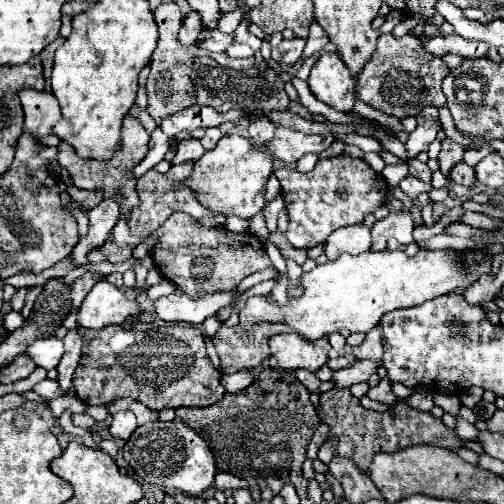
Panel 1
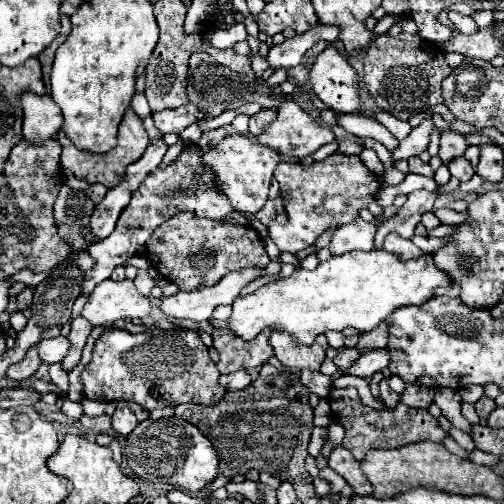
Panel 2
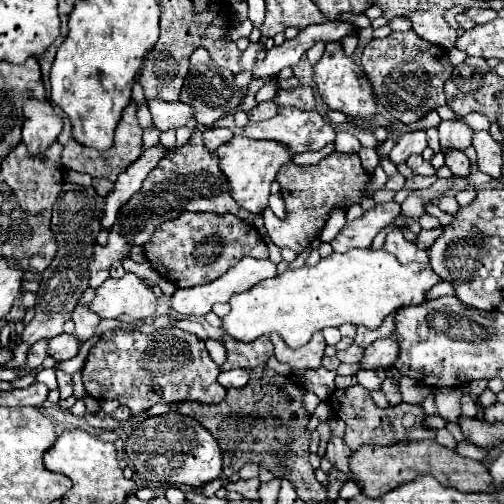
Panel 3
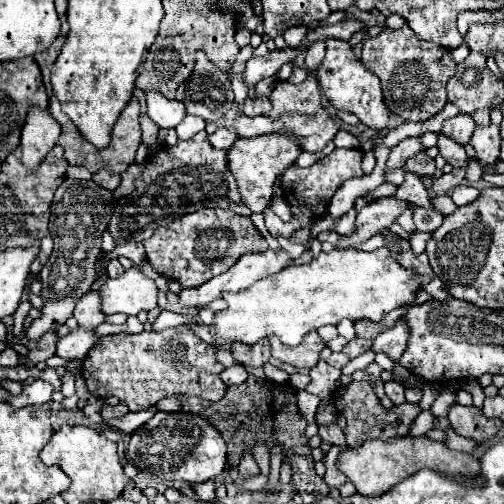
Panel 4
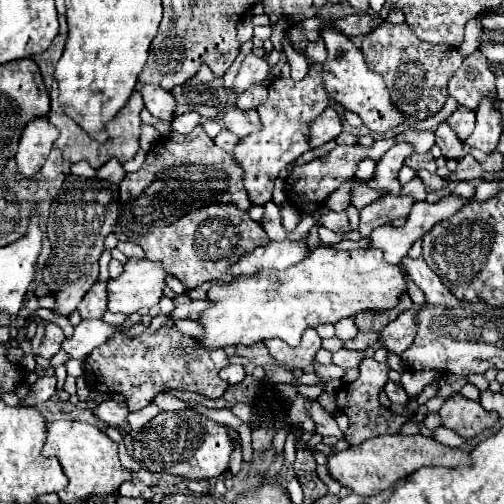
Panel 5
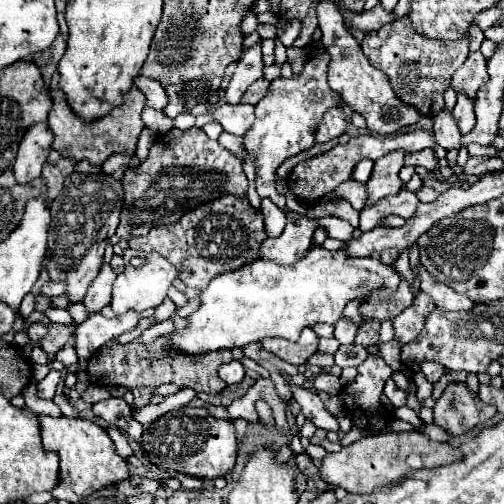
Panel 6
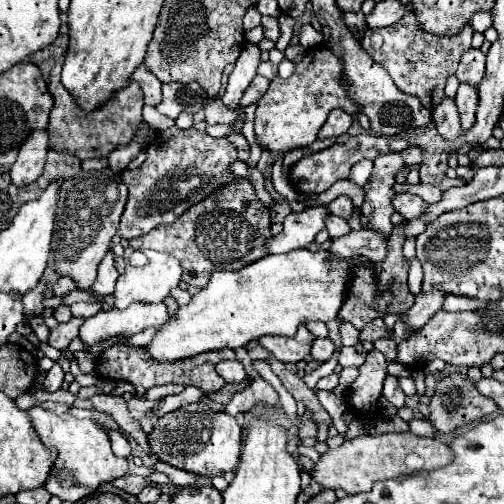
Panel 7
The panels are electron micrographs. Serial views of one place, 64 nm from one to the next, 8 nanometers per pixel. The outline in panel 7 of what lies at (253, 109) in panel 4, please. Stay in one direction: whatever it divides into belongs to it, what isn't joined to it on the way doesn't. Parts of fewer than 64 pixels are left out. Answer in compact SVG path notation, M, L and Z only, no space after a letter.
M256 76L256 78L252 80L252 84L248 86L248 90L244 92L240 106L250 106L250 104L258 102L258 100L264 96L264 92L268 90L268 84L270 84L268 78L264 78L264 76Z

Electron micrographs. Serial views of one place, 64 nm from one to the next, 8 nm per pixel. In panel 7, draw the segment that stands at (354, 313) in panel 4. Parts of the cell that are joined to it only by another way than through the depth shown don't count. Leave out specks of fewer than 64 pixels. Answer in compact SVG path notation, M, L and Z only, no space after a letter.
M294 250L294 252L288 252L288 254L270 254L270 256L264 256L260 258L258 262L254 264L248 264L236 272L214 272L208 286L202 288L198 294L192 296L190 304L188 306L182 306L176 314L176 318L170 318L160 330L158 334L154 336L154 340L146 346L146 352L156 358L158 362L174 362L174 360L182 360L182 358L190 358L190 356L196 356L196 354L202 354L202 352L212 352L212 350L220 350L220 348L240 348L240 346L246 346L250 340L260 340L260 336L268 336L268 334L274 334L274 336L296 336L296 330L300 324L306 324L308 320L320 320L320 322L330 322L330 320L336 320L338 318L338 312L342 308L342 302L344 302L344 296L348 292L348 284L352 282L352 276L354 276L354 266L358 264L364 264L364 266L370 266L372 262L366 258L360 258L356 262L352 260L328 260L328 252L326 250Z

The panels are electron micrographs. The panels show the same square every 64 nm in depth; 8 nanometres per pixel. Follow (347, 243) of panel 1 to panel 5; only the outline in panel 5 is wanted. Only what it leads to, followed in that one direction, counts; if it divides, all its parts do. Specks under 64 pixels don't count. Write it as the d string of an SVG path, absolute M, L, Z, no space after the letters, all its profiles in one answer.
M382 196L360 210L358 232L366 238L374 228L390 224L394 218L408 216L414 200L410 196Z

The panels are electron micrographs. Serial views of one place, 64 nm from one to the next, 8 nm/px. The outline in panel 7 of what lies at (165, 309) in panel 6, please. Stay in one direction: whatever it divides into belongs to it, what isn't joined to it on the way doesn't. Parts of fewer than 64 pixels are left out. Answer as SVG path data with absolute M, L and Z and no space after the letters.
M136 302L126 310L112 308L110 312L100 310L92 318L86 318L80 326L80 340L84 346L94 346L116 336L132 336L148 326L162 326L168 320L166 304L142 304Z

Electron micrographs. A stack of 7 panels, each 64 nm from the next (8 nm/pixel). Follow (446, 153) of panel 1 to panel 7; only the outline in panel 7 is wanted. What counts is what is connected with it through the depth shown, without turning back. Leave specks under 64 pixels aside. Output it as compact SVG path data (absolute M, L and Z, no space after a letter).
M460 84L458 94L456 94L456 108L460 114L460 124L462 130L470 130L474 124L474 114L478 106L478 90L470 84Z

